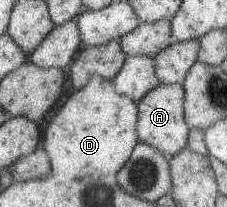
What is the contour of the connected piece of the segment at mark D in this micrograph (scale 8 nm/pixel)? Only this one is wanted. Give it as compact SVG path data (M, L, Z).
M98 75L89 77L84 88L70 94L44 130L43 148L46 148L45 153L52 160L50 180L80 180L80 176L88 176L88 172L104 172L104 176L114 176L124 166L124 160L128 160L138 142L135 133L137 114L137 103L129 96L118 94L112 81Z

